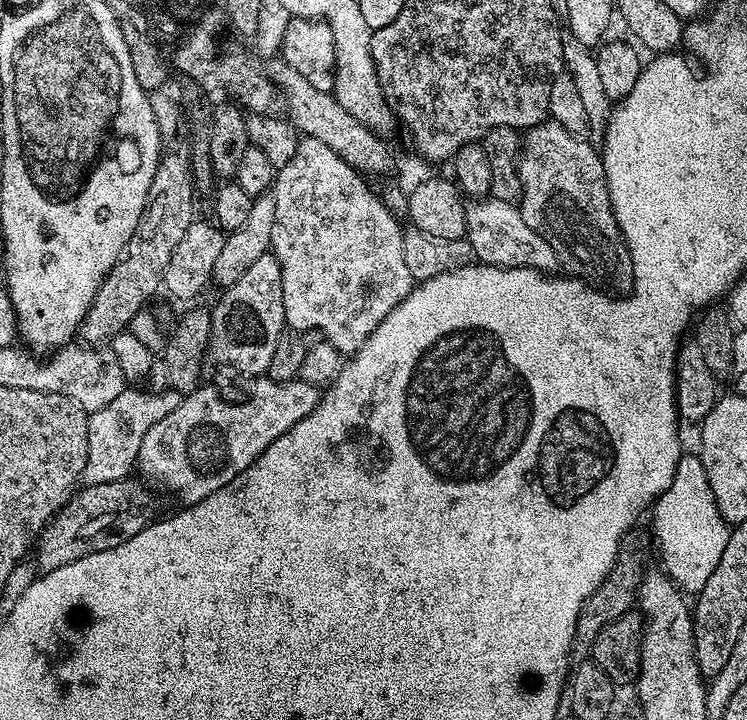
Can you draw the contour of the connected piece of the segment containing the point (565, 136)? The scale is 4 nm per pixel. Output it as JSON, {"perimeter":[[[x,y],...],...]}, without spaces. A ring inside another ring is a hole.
{"perimeter":[[[551,118],[527,129],[522,136],[522,147],[518,157],[522,182],[518,207],[526,226],[530,226],[534,234],[546,238],[550,250],[554,250],[559,267],[565,273],[609,294],[627,294],[632,290],[630,250],[614,218],[601,153],[597,149],[595,152],[591,146],[593,147],[587,139],[575,136]]]}

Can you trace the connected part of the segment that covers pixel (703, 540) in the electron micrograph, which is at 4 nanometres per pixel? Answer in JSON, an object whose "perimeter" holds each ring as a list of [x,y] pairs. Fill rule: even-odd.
{"perimeter":[[[681,455],[670,486],[657,498],[651,512],[652,530],[650,529],[650,532],[652,536],[656,535],[656,540],[660,543],[663,571],[677,588],[688,594],[698,594],[702,586],[706,586],[706,578],[714,574],[714,566],[718,566],[718,558],[722,558],[722,550],[726,550],[730,531],[730,526],[724,521],[722,514],[718,514],[718,506],[714,502],[710,482],[706,482],[706,470],[702,466],[699,455]]]}

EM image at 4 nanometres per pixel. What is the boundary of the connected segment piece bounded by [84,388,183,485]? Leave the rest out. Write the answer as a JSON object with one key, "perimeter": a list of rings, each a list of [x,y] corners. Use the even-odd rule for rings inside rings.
{"perimeter":[[[173,388],[163,391],[125,389],[110,404],[92,412],[88,417],[88,464],[84,480],[87,485],[98,485],[102,481],[118,481],[131,475],[142,446],[146,431],[155,422],[160,422],[183,400],[183,395]]]}

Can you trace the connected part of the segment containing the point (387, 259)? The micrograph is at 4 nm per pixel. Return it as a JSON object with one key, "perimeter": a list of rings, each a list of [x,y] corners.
{"perimeter":[[[309,136],[298,140],[294,158],[279,168],[274,176],[276,201],[274,202],[274,230],[272,231],[270,252],[276,257],[278,266],[282,270],[282,306],[284,307],[285,325],[297,334],[302,334],[311,328],[315,332],[321,332],[325,341],[334,345],[341,354],[358,351],[366,342],[366,338],[370,338],[372,331],[382,322],[382,318],[386,318],[386,314],[390,314],[390,310],[394,310],[394,306],[398,306],[398,302],[405,300],[414,287],[412,275],[406,266],[406,257],[402,254],[404,228],[392,217],[391,212],[393,211],[384,203],[383,199],[379,195],[375,196],[368,189],[367,182],[369,183],[357,169],[351,168],[337,152],[330,150],[330,146],[326,146],[326,142],[318,142],[318,138]]]}

